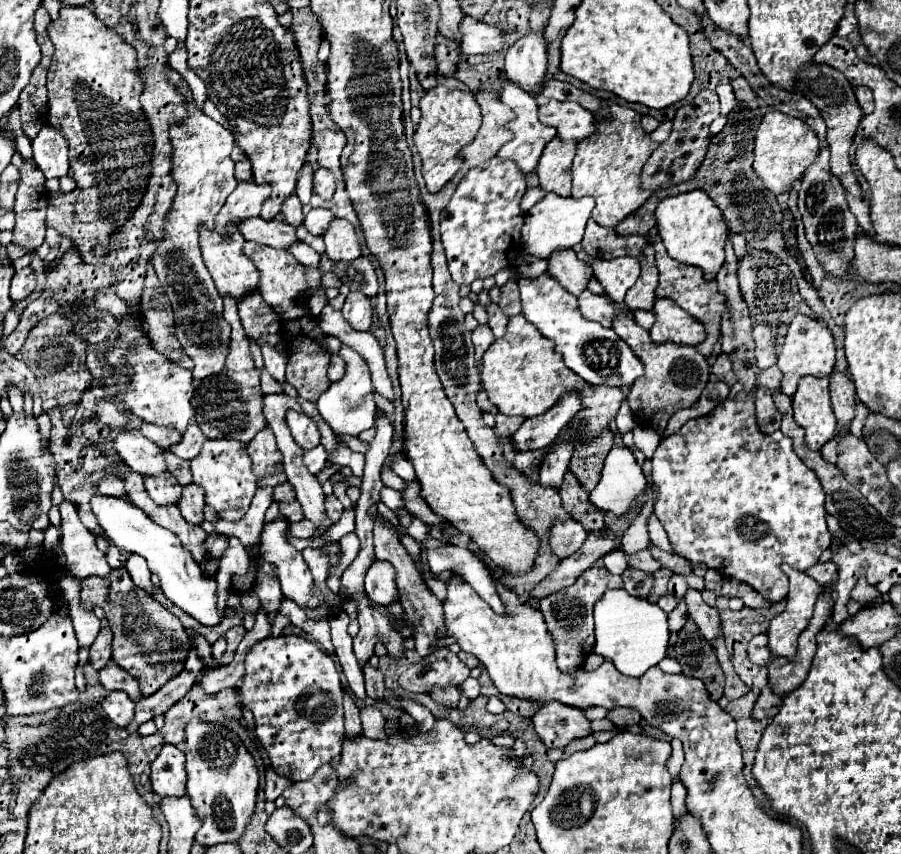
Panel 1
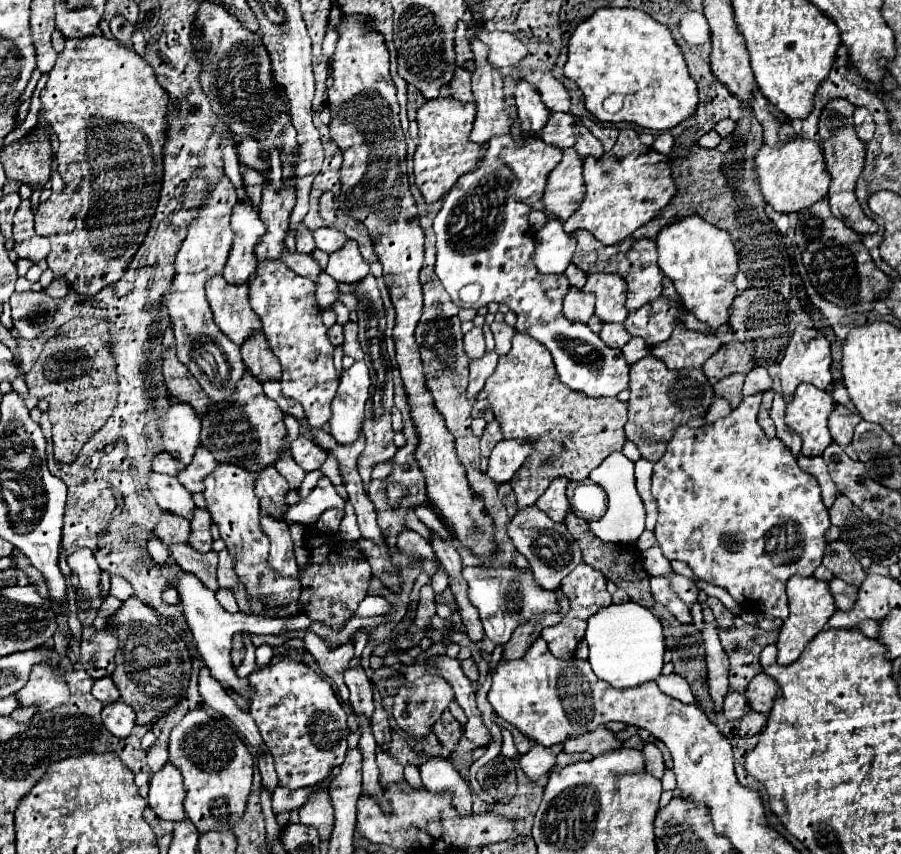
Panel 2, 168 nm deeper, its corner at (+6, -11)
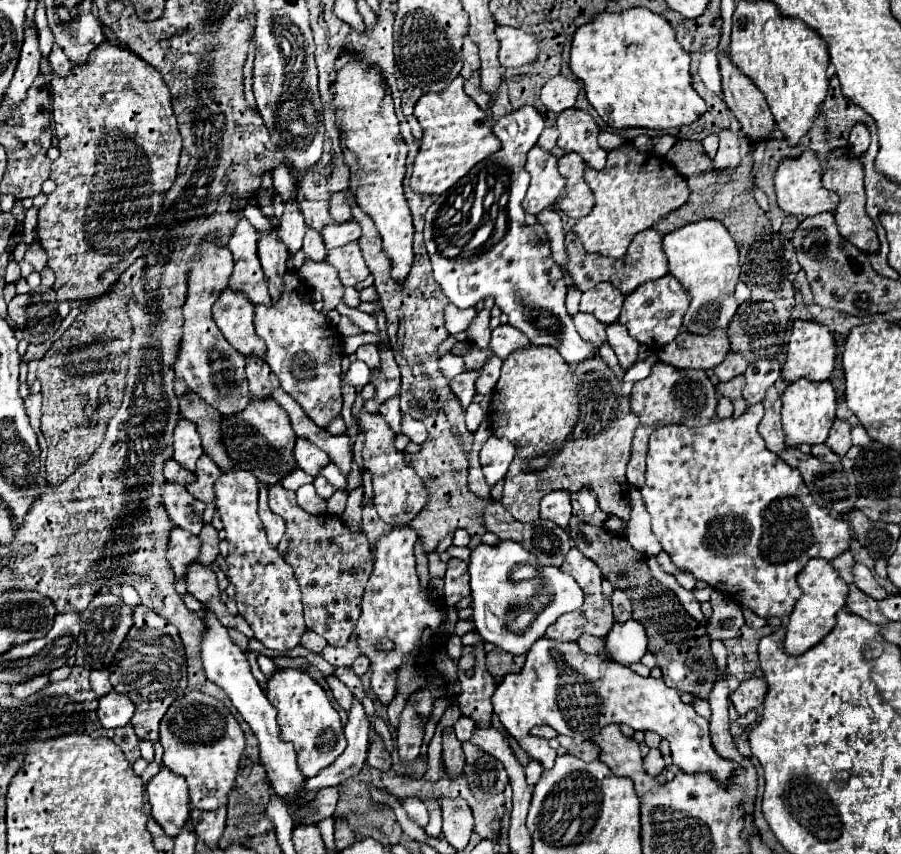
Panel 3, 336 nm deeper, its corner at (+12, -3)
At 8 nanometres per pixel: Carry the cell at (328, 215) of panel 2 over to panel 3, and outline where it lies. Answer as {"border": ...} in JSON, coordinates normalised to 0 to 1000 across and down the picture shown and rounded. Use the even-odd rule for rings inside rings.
{"border":[[[375,225],[368,230],[366,234],[366,251],[373,260],[388,260],[391,258],[391,248],[388,248],[388,237],[384,232],[382,225]]]}

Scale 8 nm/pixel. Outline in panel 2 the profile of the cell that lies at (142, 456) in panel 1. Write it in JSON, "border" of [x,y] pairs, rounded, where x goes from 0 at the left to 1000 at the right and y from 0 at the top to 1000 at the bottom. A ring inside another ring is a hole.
{"border":[[[166,553],[164,571],[180,597],[200,602],[206,609],[213,607],[215,585],[213,585],[211,576],[206,576],[206,571],[202,571],[202,567],[198,567],[195,557],[182,557],[175,553]]]}

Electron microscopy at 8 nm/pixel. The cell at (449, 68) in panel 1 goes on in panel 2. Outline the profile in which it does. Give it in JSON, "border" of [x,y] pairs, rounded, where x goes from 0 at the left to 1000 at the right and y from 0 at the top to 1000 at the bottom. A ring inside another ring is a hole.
{"border":[[[508,77],[504,82],[504,89],[502,89],[497,103],[499,103],[504,115],[508,115],[513,119],[526,119],[524,105],[522,105],[522,82],[519,80],[511,80]]]}

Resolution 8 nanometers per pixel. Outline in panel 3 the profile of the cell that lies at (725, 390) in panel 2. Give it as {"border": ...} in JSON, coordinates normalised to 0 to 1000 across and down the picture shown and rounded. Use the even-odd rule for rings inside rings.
{"border":[[[817,440],[810,447],[799,447],[795,452],[795,457],[801,464],[806,464],[806,466],[812,468],[812,473],[815,473],[815,487],[821,487],[830,478],[830,471],[824,464],[824,454],[826,454],[826,440]]]}

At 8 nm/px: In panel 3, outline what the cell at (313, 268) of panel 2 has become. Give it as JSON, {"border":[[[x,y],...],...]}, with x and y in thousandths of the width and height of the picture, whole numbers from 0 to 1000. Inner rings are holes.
{"border":[[[340,304],[329,321],[337,335],[342,335],[344,340],[355,342],[360,347],[362,363],[373,361],[373,356],[380,351],[382,335],[377,333],[373,314],[368,314],[364,307]]]}

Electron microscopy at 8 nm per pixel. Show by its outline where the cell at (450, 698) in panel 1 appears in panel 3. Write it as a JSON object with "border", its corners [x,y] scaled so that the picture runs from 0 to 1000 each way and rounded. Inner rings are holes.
{"border":[[[502,852],[493,855],[491,859],[491,897],[495,899],[499,911],[508,911],[515,906],[517,888],[513,881],[513,869],[506,864]]]}

